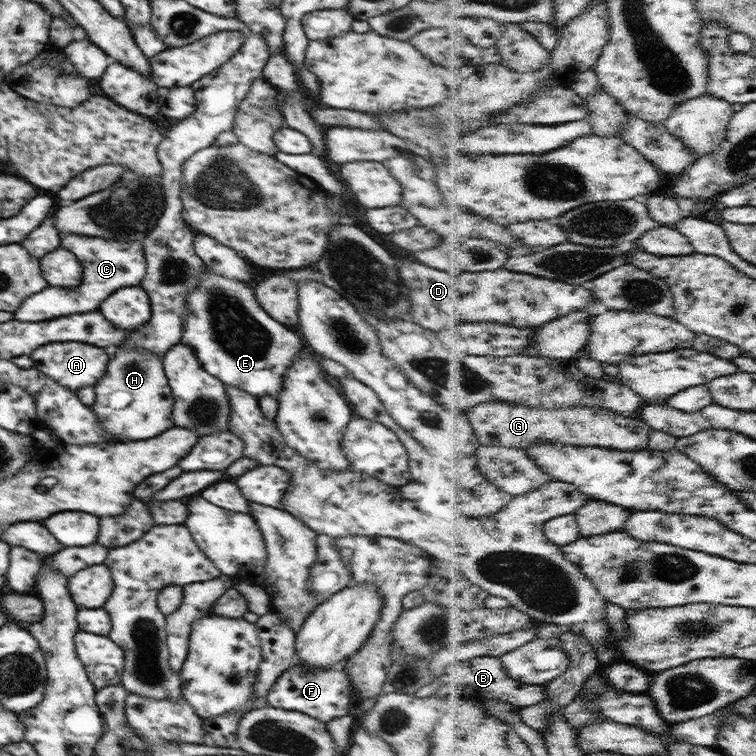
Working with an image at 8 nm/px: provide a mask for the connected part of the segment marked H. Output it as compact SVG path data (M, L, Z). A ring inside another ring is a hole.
M116 350L104 376L94 385L95 401L91 409L99 425L118 440L146 440L172 428L174 397L165 375L162 357L134 350Z

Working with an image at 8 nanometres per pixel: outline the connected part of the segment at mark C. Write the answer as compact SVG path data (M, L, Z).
M62 234L62 248L70 250L78 256L84 268L84 280L82 284L73 289L64 289L49 286L26 298L26 304L22 304L14 318L20 322L42 322L48 318L68 316L68 314L82 314L98 310L98 302L108 298L112 292L124 286L136 286L146 274L146 260L144 260L144 246L140 241L112 242L102 238L84 238L74 234Z

